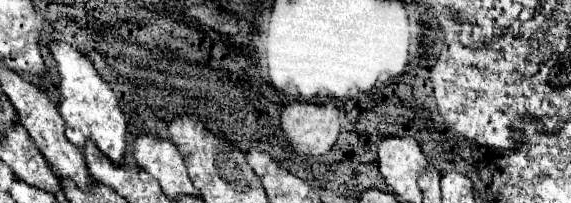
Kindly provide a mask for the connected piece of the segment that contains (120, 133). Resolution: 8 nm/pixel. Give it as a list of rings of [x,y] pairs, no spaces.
[[[53,42],[51,52],[55,56],[59,76],[61,76],[59,114],[65,120],[67,140],[79,150],[85,150],[85,144],[89,140],[93,140],[97,144],[97,148],[101,150],[101,154],[119,166],[127,152],[127,124],[125,124],[123,112],[119,108],[119,102],[117,102],[113,90],[101,80],[101,76],[93,68],[91,60],[87,60],[71,44]]]

